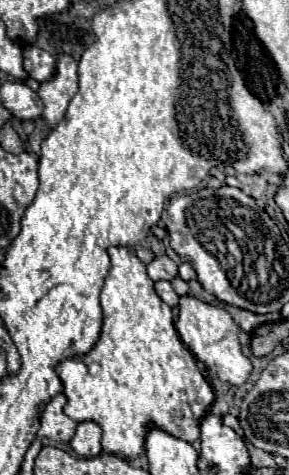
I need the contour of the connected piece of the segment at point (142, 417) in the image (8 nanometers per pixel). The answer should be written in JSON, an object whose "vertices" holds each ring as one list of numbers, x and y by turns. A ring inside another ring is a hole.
{"vertices":[[123,245,109,247,107,253,111,257,111,271,101,291,103,327,99,339,87,355,63,359,55,367,59,379,63,381,63,393,67,395,65,413,77,423,95,421,101,425,103,449,129,459,135,459,139,453,143,453,147,425,157,425,163,431,193,443,201,437,199,421,213,401,213,391,197,369,193,353,179,339,173,325,173,311,167,307,167,303,163,303,163,299,159,299,155,283,147,275,147,265,129,247]]}

